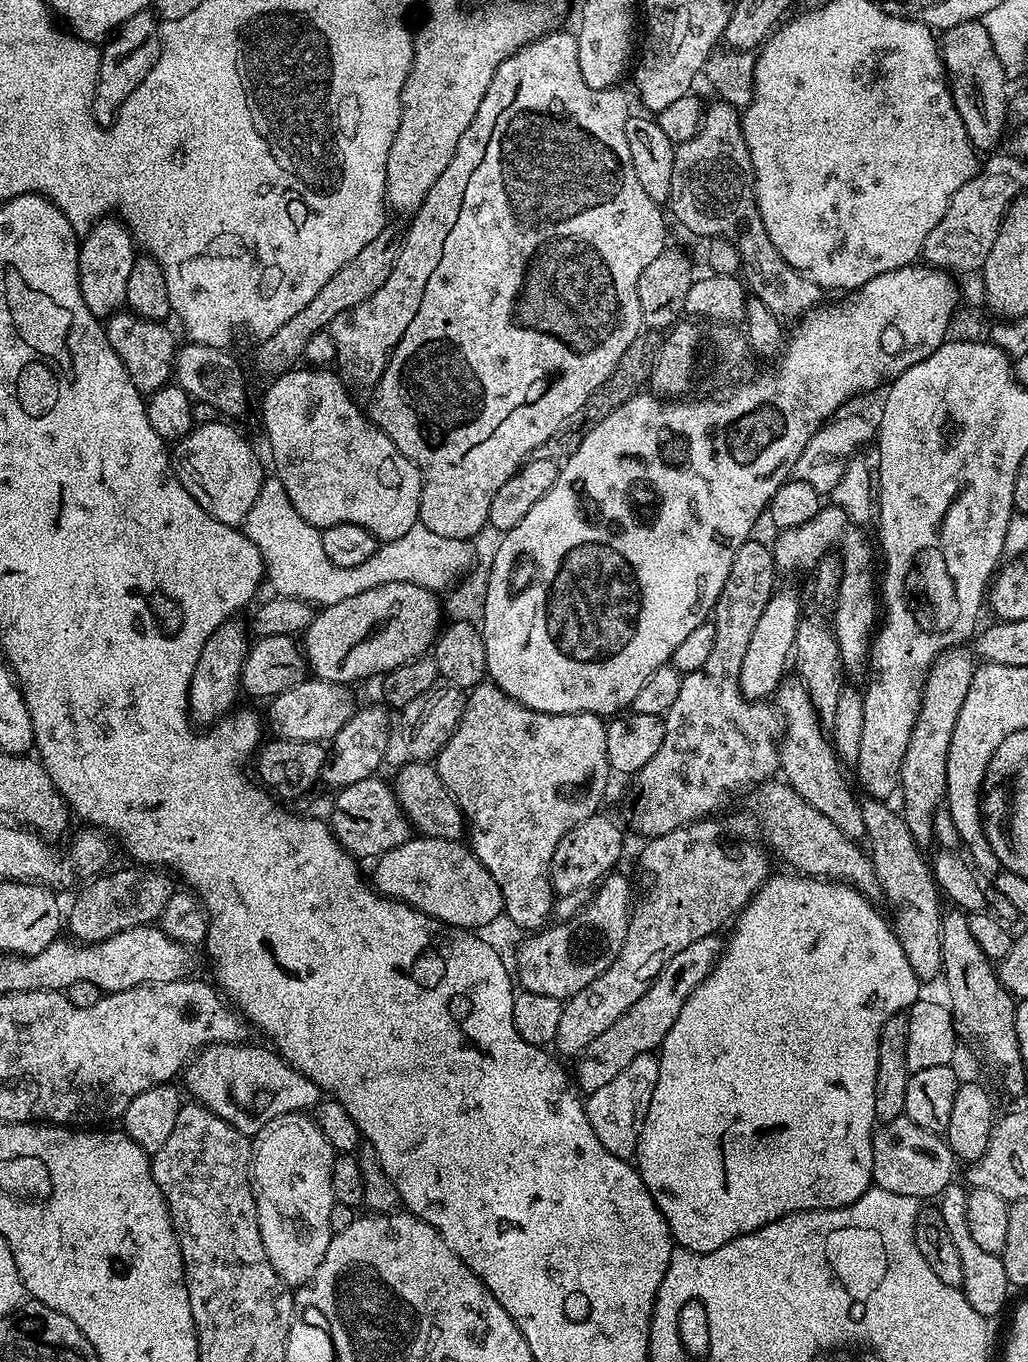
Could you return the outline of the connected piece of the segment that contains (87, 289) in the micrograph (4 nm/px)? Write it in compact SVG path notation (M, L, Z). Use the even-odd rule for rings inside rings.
M101 218L79 241L78 274L82 302L90 306L90 314L107 318L125 307L126 281L138 255L128 225L119 218Z

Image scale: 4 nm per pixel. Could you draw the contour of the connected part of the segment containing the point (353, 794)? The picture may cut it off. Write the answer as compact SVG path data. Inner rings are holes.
M379 775L362 778L362 782L347 784L335 793L330 827L336 840L351 856L375 858L402 846L410 839L410 825L404 811L398 806L392 785Z

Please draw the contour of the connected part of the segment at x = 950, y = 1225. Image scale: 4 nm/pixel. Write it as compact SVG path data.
M953 1182L946 1186L938 1197L938 1207L942 1214L942 1222L946 1222L946 1230L950 1230L950 1239L954 1247L958 1249L958 1255L962 1258L962 1291L964 1297L978 1310L978 1314L995 1318L1004 1308L1008 1300L1010 1285L1006 1278L1006 1266L1003 1259L997 1253L990 1250L982 1250L978 1242L974 1242L970 1234L970 1222L966 1222L966 1202L969 1189L959 1182Z

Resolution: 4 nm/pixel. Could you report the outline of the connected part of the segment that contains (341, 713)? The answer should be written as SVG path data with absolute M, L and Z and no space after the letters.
M306 678L301 684L288 688L282 694L271 697L268 708L268 720L266 716L266 724L272 727L271 735L281 740L315 740L317 742L331 741L338 734L338 730L342 730L342 726L346 726L346 722L350 722L350 718L355 716L358 711L358 703L352 697L353 689L343 684L335 684L334 682L326 682L325 680L317 680L315 678Z

